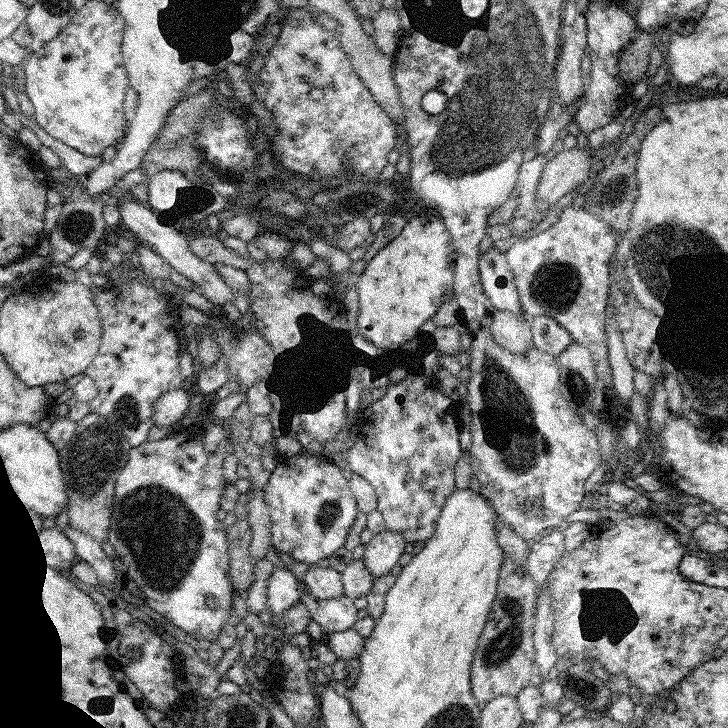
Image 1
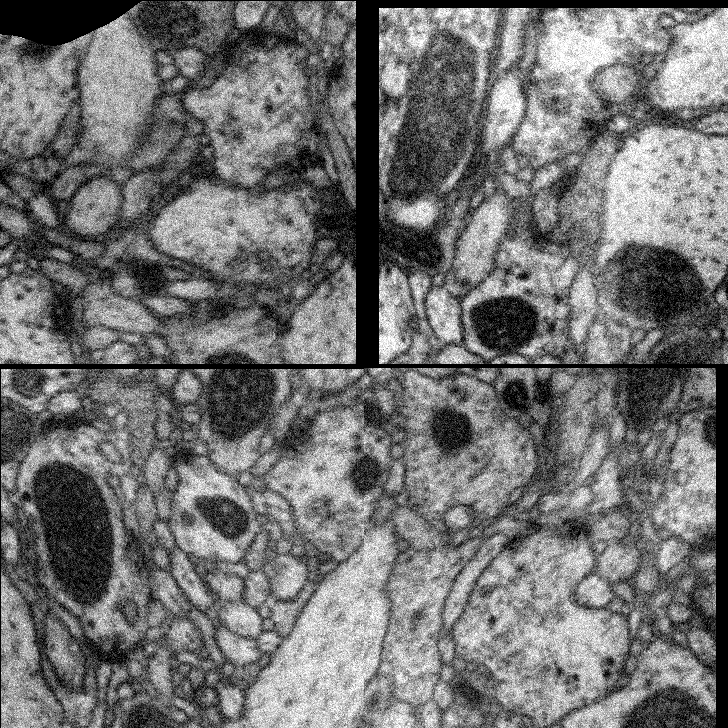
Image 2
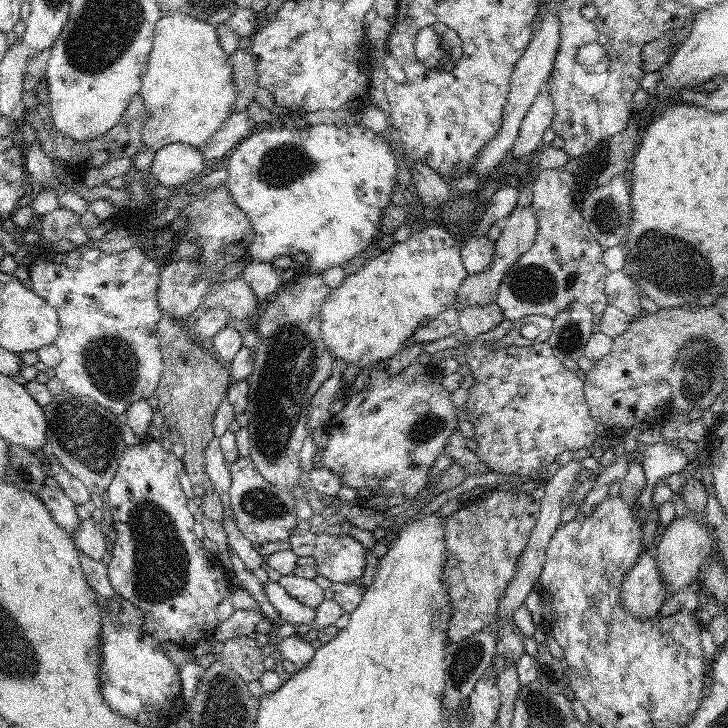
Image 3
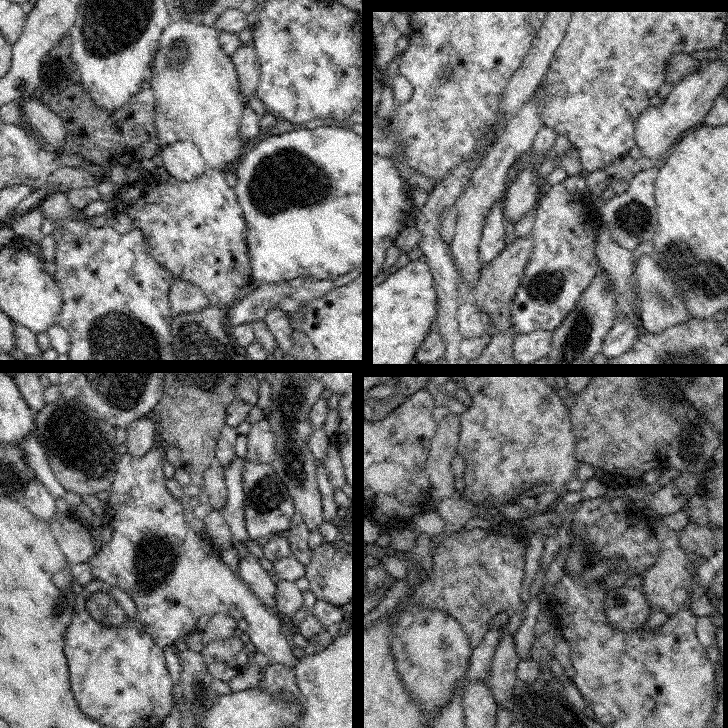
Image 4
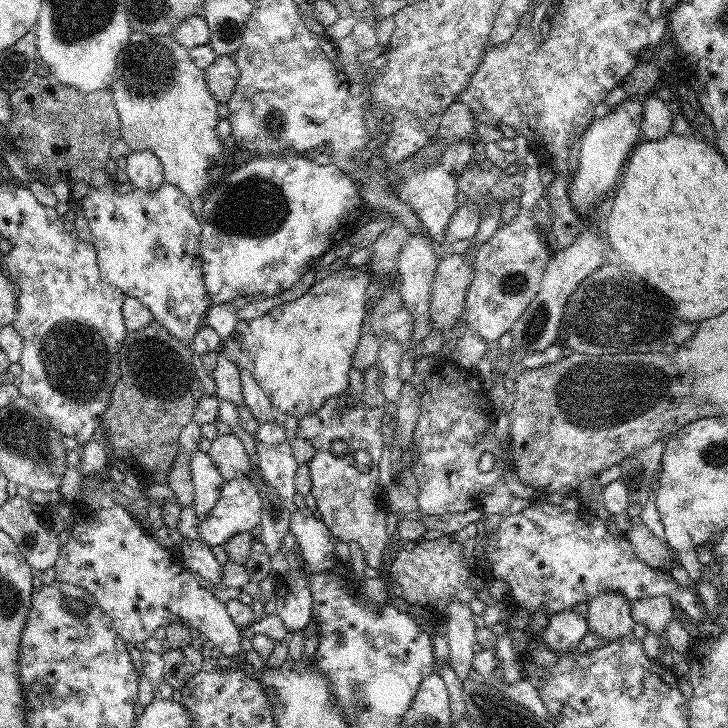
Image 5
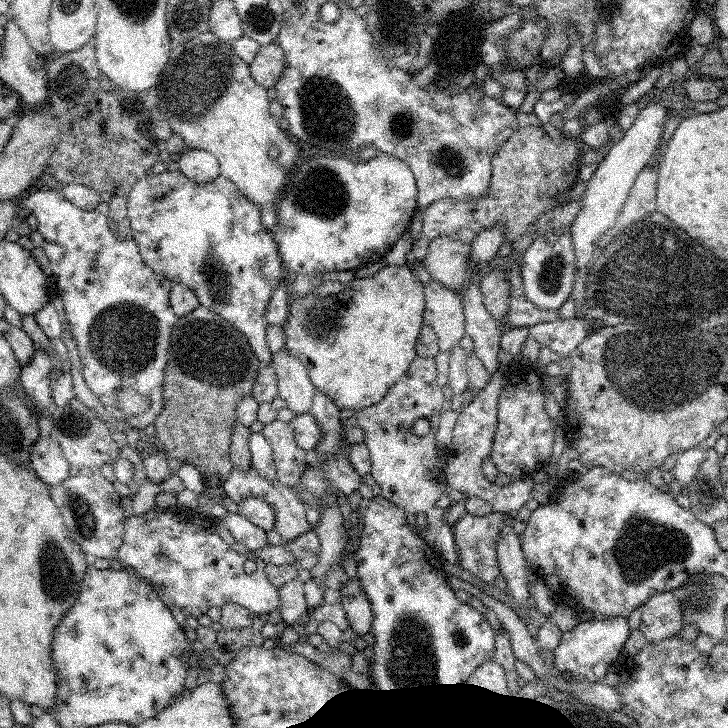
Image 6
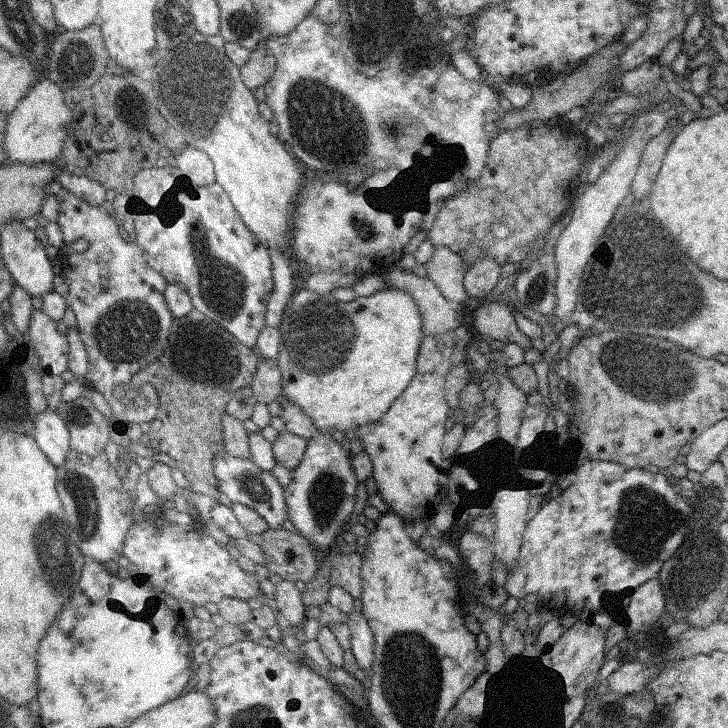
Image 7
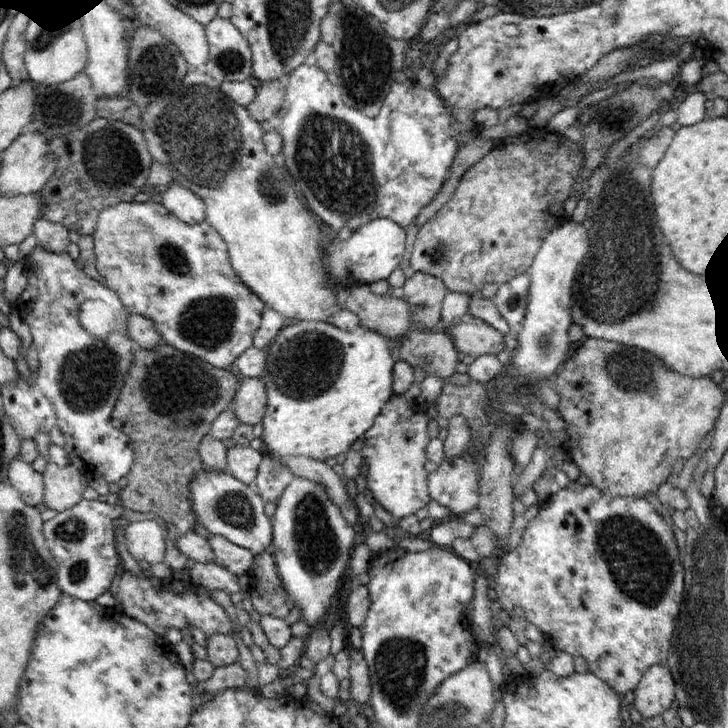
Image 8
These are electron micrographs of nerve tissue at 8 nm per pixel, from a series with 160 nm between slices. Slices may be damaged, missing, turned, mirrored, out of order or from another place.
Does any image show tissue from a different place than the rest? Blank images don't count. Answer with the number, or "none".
none

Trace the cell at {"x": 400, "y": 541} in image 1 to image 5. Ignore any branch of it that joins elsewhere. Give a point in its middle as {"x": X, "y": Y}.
{"x": 293, "y": 603}

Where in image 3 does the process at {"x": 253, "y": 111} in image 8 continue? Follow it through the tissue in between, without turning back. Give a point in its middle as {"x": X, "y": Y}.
{"x": 242, "y": 61}

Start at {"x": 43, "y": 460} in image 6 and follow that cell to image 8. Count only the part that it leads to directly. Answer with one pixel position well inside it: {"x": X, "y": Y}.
{"x": 27, "y": 482}

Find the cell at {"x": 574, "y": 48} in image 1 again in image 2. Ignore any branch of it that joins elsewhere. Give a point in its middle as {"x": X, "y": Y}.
{"x": 508, "y": 99}

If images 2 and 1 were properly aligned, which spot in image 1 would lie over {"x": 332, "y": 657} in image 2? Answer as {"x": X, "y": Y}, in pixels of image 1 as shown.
{"x": 421, "y": 653}

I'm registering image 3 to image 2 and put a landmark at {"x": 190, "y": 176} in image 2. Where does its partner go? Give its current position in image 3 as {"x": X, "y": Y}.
{"x": 247, "y": 133}

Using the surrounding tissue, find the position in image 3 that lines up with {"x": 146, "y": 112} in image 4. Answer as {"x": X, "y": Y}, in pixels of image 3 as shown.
{"x": 141, "y": 123}

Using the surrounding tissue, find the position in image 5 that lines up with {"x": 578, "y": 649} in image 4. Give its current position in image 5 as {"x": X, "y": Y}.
{"x": 530, "y": 651}

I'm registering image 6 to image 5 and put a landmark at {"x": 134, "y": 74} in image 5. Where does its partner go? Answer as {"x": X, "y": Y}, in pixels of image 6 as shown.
{"x": 178, "y": 76}

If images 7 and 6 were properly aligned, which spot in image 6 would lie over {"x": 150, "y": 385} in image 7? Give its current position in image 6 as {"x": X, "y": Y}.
{"x": 147, "y": 388}

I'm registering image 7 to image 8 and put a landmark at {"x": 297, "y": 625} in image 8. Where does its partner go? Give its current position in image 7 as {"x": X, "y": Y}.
{"x": 302, "y": 589}

